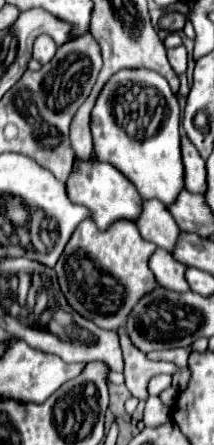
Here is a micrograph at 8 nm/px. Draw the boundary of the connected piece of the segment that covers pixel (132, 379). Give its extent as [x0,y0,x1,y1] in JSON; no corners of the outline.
[118,330,174,400]

